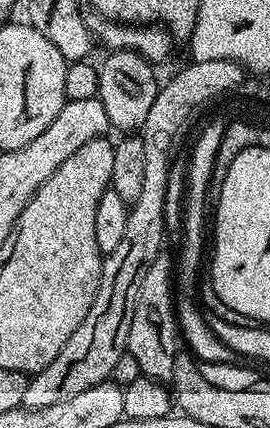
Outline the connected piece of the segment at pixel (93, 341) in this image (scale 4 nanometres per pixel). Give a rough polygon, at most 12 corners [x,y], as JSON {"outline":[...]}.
{"outline":[[192,61],[156,91],[140,190],[100,286],[23,408],[109,380],[128,347],[142,275],[164,245],[172,160],[246,70]]}

